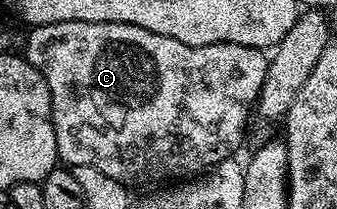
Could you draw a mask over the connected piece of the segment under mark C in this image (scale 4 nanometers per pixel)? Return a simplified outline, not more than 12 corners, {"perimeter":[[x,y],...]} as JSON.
{"perimeter":[[35,26],[59,159],[128,188],[246,134],[267,55]]}

